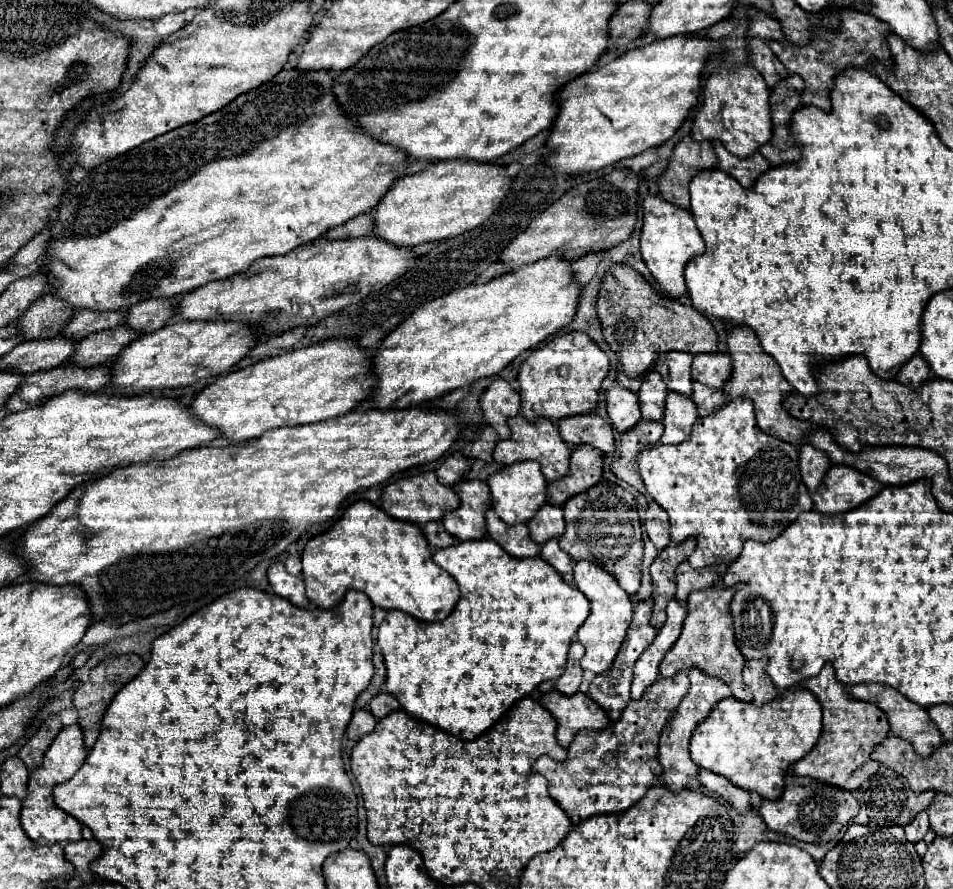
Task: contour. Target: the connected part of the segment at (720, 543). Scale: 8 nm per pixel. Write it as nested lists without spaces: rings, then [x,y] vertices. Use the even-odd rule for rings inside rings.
[[[739,398],[723,404],[711,416],[699,416],[685,442],[671,446],[659,442],[643,448],[637,464],[647,494],[669,514],[673,542],[681,544],[689,536],[697,538],[697,548],[689,556],[689,564],[699,568],[735,560],[745,540],[767,542],[777,538],[803,510],[813,508],[811,494],[799,478],[797,454],[797,446],[765,434],[755,422],[751,400]]]

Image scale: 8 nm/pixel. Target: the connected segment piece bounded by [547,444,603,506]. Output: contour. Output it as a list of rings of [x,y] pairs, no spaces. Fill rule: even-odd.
[[[579,444],[579,448],[575,448],[571,454],[569,474],[547,484],[547,502],[561,506],[571,496],[597,484],[603,476],[601,458],[603,452],[595,452],[593,448],[587,448],[587,444]]]

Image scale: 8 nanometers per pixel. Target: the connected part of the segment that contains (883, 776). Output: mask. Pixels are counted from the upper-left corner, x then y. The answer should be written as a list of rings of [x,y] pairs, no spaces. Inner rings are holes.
[[[881,766],[877,770],[877,774],[873,774],[867,782],[867,788],[863,792],[863,802],[867,806],[867,814],[871,820],[877,820],[881,824],[899,824],[899,826],[905,826],[909,824],[921,810],[925,810],[931,800],[933,800],[935,792],[921,792],[921,794],[915,794],[911,792],[909,784],[907,784],[907,778],[899,776],[895,770],[887,768],[887,766]]]

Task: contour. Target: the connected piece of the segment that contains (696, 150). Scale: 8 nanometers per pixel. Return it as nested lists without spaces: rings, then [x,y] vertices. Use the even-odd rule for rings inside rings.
[[[685,136],[669,158],[665,172],[657,178],[659,192],[671,204],[689,208],[689,182],[695,172],[703,168],[715,168],[717,156],[711,142],[695,142],[691,136]]]

